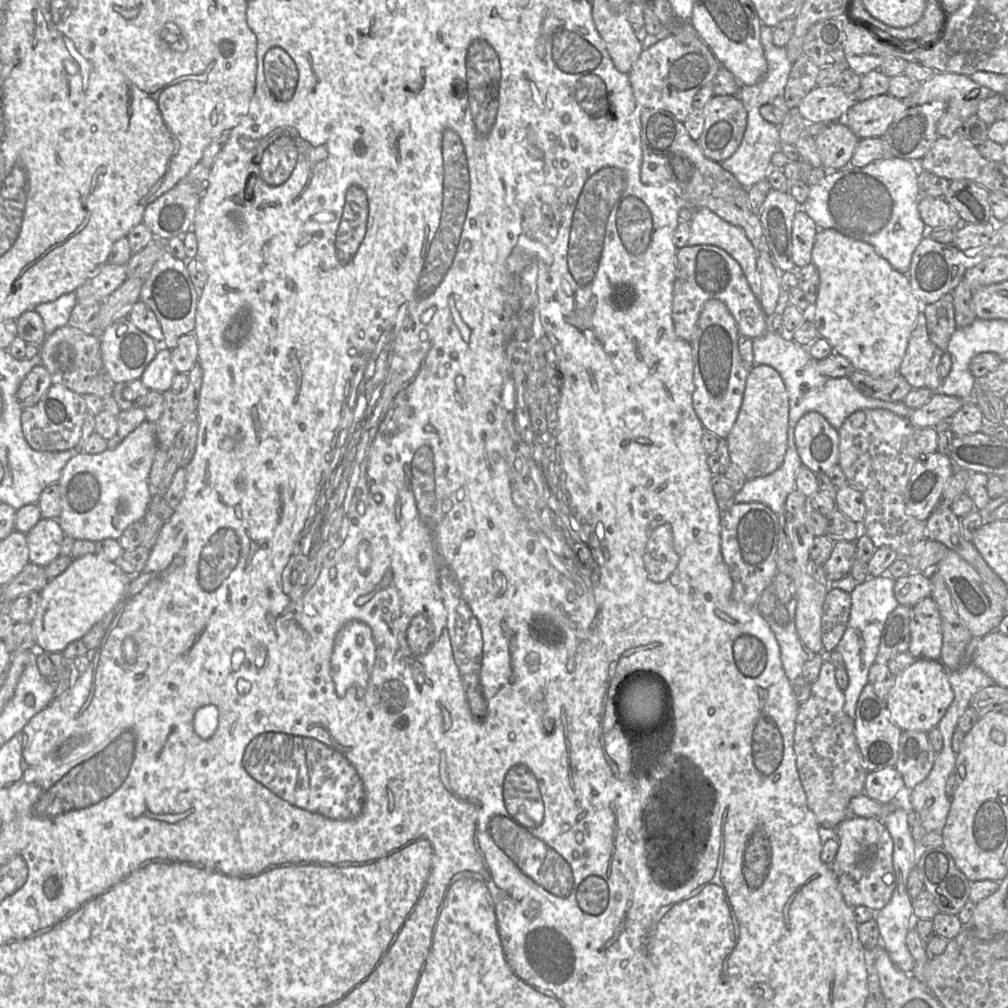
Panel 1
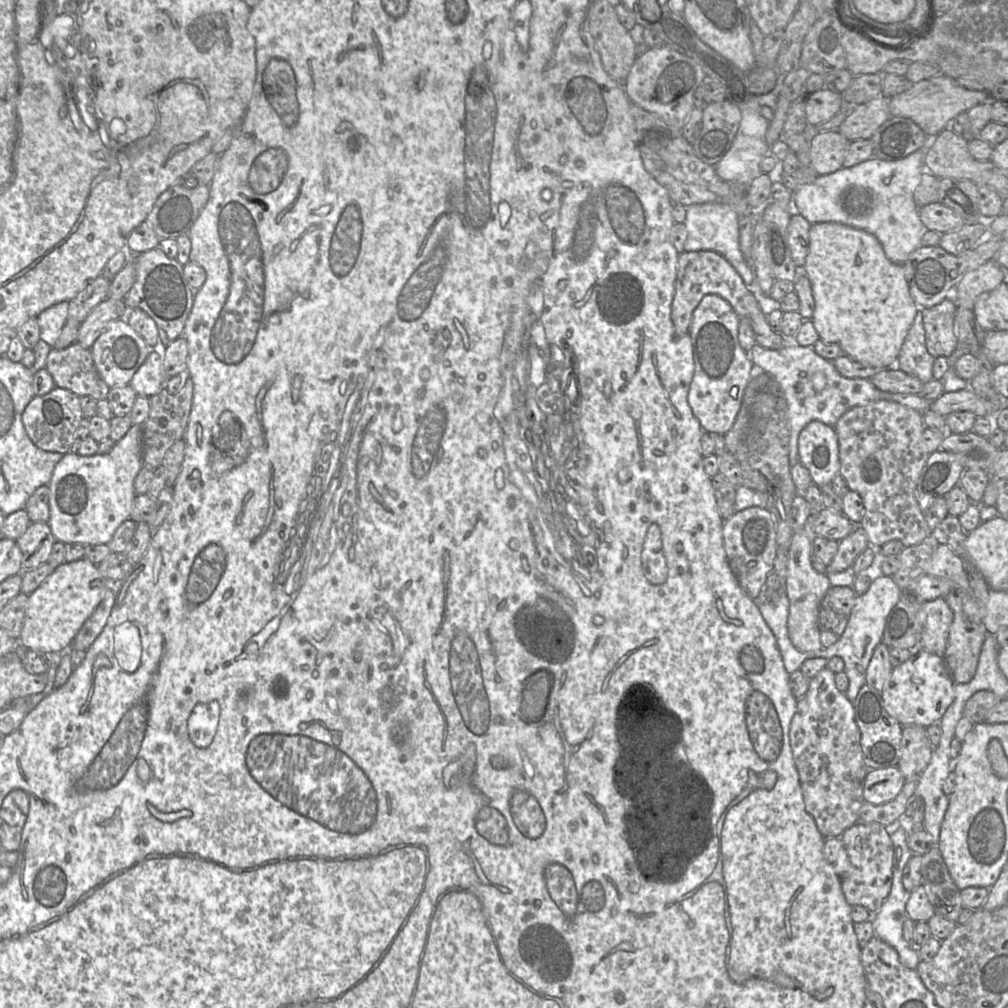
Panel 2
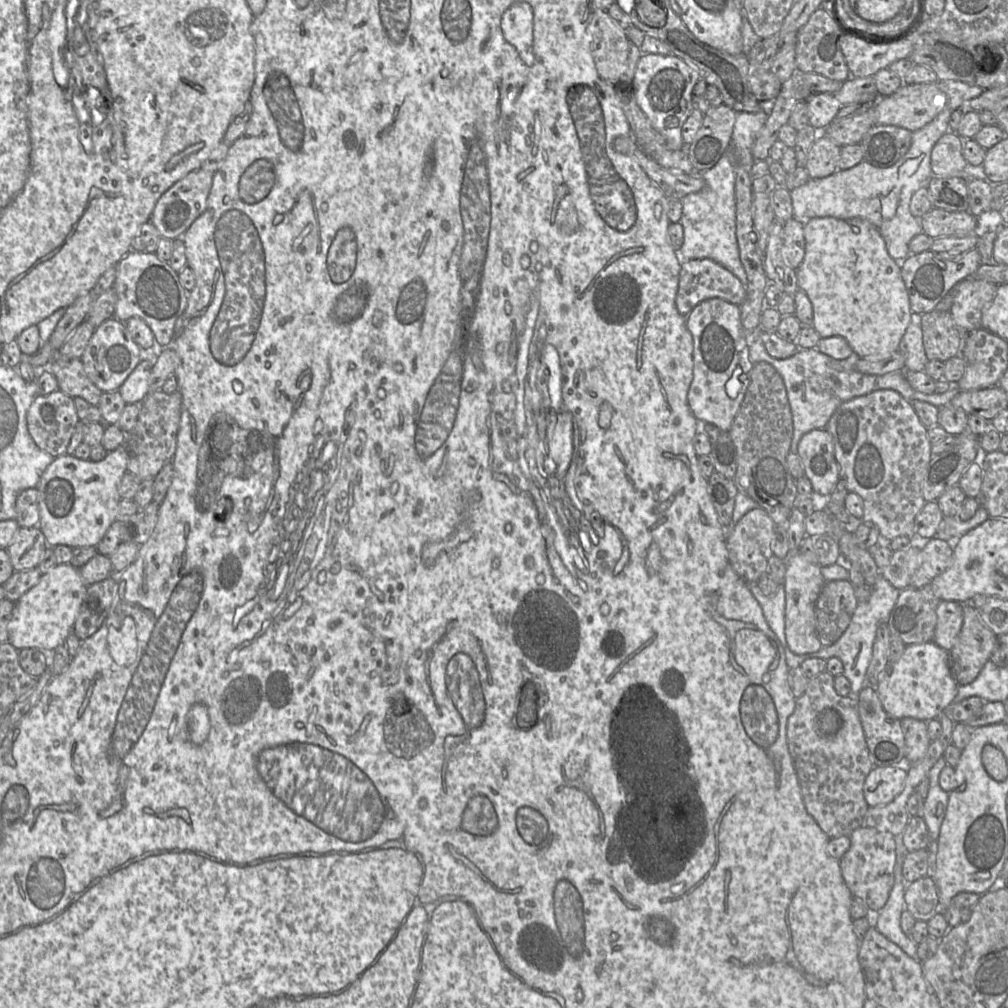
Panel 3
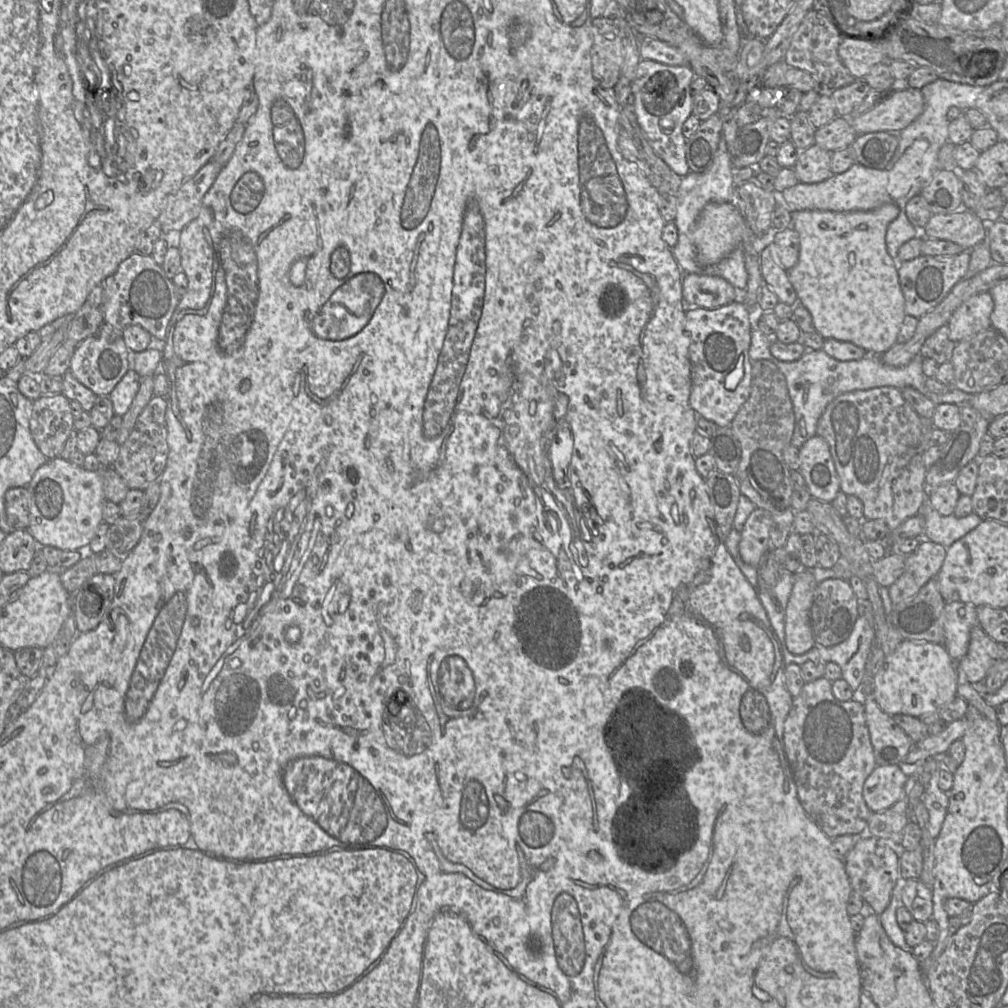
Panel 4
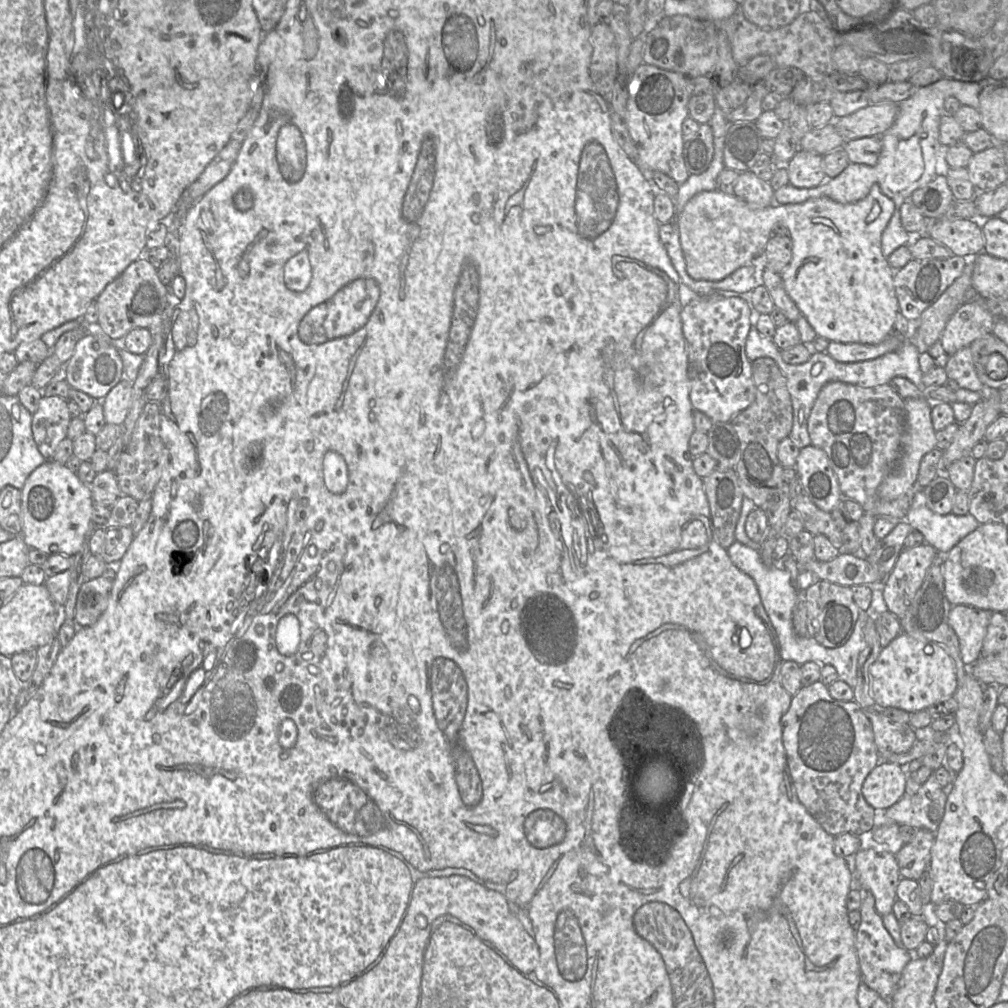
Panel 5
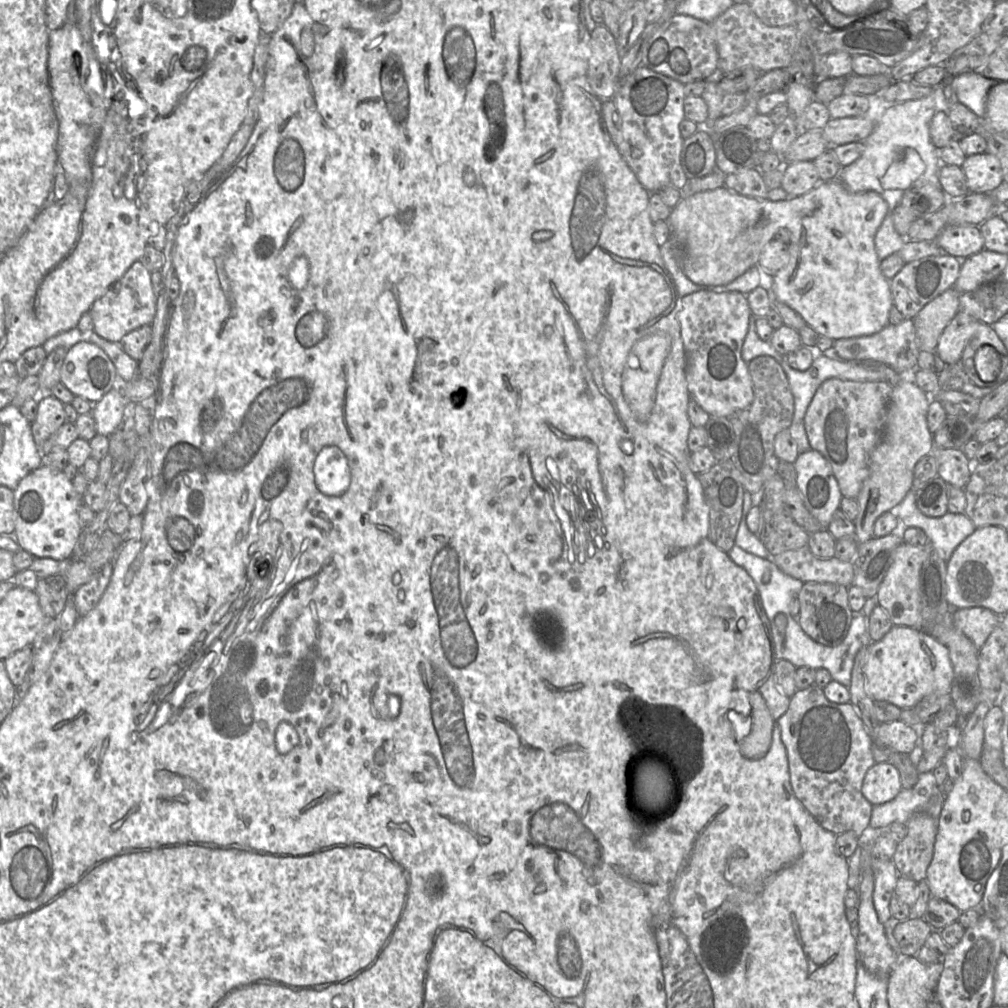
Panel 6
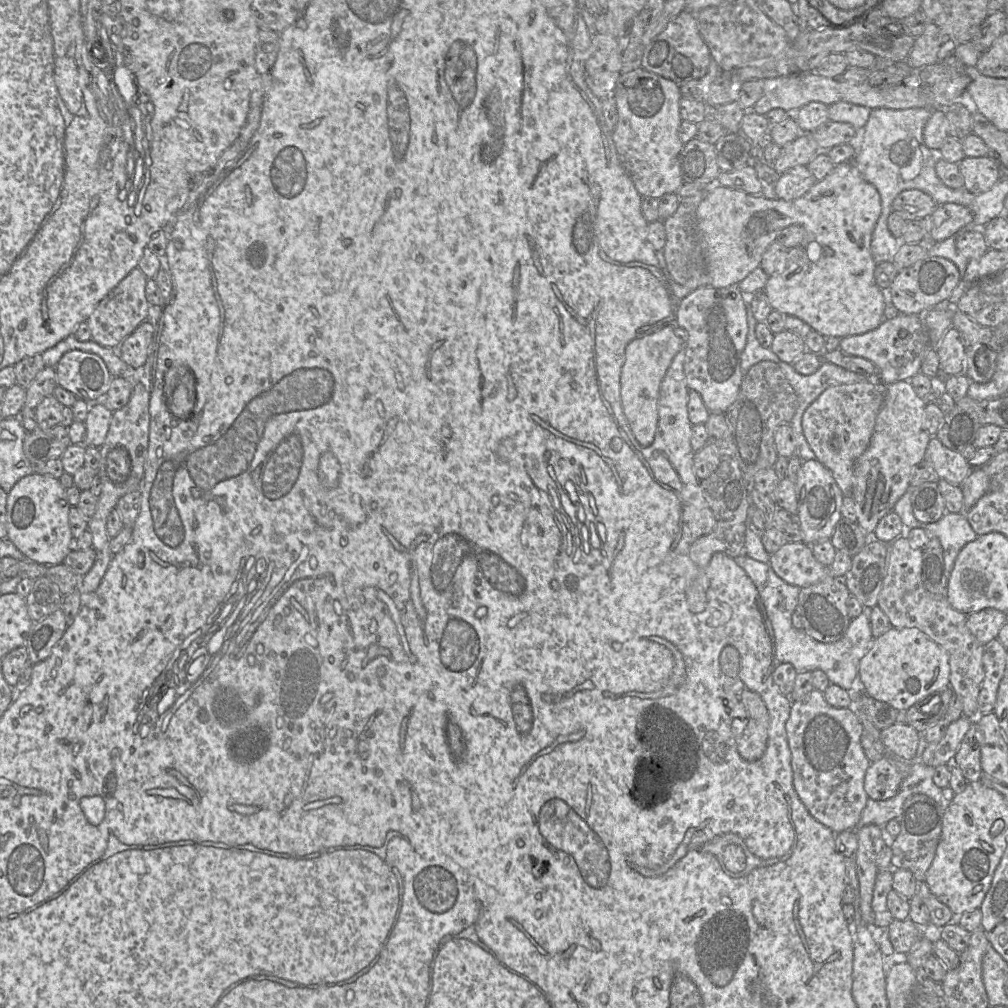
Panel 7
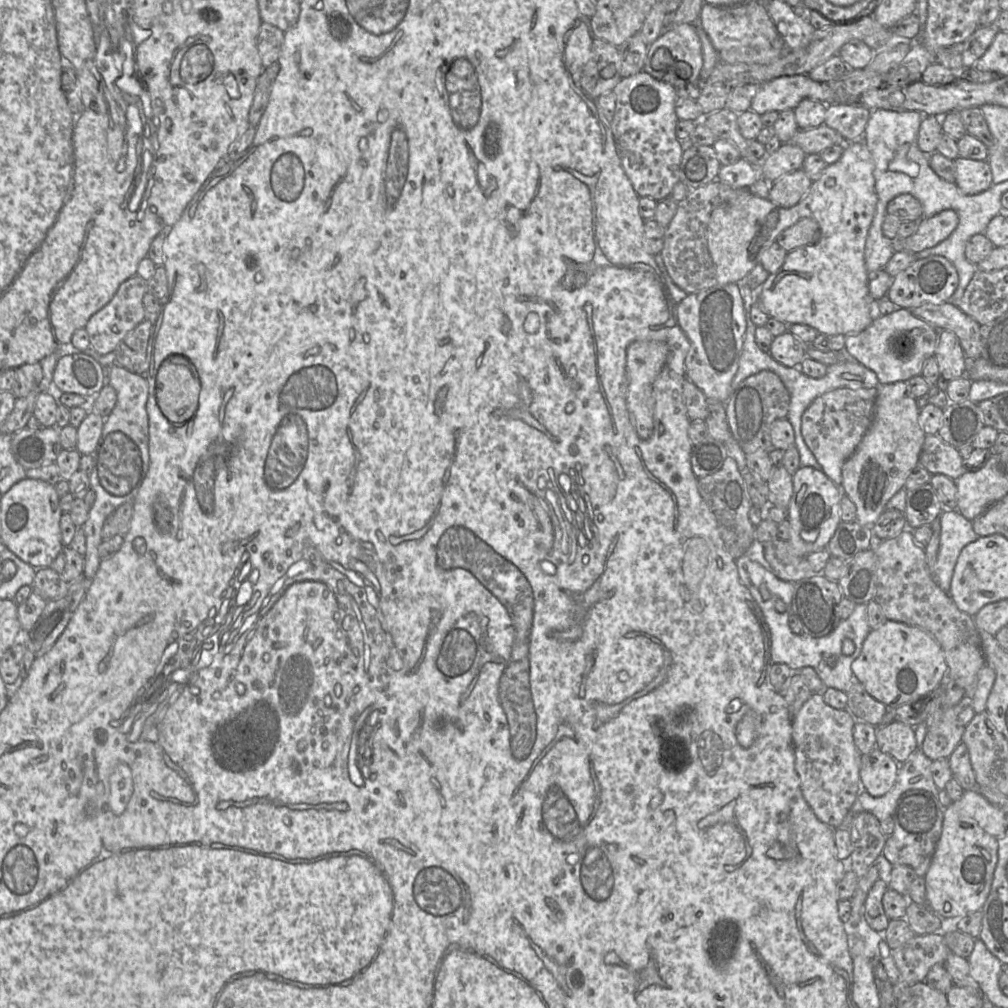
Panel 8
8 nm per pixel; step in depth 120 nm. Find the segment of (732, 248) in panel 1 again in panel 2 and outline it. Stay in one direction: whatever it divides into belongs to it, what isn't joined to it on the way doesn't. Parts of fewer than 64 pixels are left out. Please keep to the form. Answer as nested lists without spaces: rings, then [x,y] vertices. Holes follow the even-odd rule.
[[[725,203],[692,204],[687,207],[683,222],[687,229],[684,251],[711,250],[722,255],[749,286],[754,282],[754,271],[745,260],[739,243],[739,224],[736,211]]]

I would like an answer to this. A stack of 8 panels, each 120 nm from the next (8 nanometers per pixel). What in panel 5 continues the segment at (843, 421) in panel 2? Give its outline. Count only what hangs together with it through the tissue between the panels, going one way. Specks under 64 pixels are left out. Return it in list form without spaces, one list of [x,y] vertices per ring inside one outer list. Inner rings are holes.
[[[839,381],[820,390],[808,418],[811,444],[825,451],[835,472],[842,498],[855,500],[864,513],[905,521],[913,498],[920,489],[916,483],[894,500],[879,498],[877,489],[900,457],[906,426],[905,401],[889,385],[861,387]]]

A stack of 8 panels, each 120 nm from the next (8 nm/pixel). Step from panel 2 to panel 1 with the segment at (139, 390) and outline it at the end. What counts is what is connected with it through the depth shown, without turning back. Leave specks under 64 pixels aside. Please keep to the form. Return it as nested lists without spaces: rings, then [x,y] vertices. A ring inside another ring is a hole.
[[[159,350],[144,370],[140,380],[149,389],[165,392],[171,389],[176,370],[171,361],[171,350]]]

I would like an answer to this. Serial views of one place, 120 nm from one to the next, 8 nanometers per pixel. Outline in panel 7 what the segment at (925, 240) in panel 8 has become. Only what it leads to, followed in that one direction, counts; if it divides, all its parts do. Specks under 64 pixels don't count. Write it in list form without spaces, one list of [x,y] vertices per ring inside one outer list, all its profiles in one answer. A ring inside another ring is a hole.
[[[945,203],[938,205],[935,211],[927,217],[930,219],[929,242],[941,242],[973,221],[972,211],[963,205]]]

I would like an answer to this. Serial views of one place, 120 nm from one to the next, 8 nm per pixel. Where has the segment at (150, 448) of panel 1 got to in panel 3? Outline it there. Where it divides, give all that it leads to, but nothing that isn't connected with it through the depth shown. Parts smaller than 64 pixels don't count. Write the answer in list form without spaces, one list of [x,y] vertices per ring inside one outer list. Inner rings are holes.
[[[122,445],[115,450],[108,452],[107,456],[103,460],[98,462],[94,462],[91,460],[81,460],[76,458],[72,454],[64,454],[55,458],[55,460],[44,470],[36,486],[38,490],[38,504],[40,513],[40,521],[38,527],[43,532],[48,546],[54,547],[57,545],[67,545],[71,548],[79,548],[96,547],[98,545],[98,543],[102,540],[110,525],[114,521],[116,521],[118,505],[121,500],[121,497],[119,495],[119,485],[124,474],[127,472],[127,462],[128,452],[126,450],[125,445]]]

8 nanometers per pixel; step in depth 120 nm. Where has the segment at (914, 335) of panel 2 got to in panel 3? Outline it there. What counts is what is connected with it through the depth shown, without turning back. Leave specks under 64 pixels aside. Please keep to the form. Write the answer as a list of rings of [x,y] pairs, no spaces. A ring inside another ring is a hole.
[[[912,312],[909,326],[899,344],[899,351],[905,358],[906,371],[922,372],[929,361],[923,344],[921,315]]]

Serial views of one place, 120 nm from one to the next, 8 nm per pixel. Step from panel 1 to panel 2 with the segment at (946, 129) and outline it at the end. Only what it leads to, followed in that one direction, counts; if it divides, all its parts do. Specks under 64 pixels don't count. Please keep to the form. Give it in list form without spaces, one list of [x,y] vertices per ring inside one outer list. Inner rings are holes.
[[[944,74],[923,79],[913,83],[911,88],[889,99],[892,116],[904,117],[917,124],[928,138],[934,138],[942,130],[949,127],[951,121],[960,113],[967,112],[972,107],[985,101],[994,100],[986,91],[969,90],[960,86],[956,79]]]

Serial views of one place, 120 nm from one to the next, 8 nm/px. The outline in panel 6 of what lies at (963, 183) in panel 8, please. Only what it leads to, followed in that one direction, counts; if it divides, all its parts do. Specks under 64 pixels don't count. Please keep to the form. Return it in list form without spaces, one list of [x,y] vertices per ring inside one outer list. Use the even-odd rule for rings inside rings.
[[[987,151],[966,156],[961,168],[970,193],[991,193],[1003,182],[998,158]]]

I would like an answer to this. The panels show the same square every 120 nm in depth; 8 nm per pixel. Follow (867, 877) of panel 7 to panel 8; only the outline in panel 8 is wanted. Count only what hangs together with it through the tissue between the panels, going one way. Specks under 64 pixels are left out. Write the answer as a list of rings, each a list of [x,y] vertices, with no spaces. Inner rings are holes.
[[[860,812],[852,820],[850,837],[853,852],[848,868],[860,879],[882,854],[888,836],[883,834],[880,821],[873,814]]]

